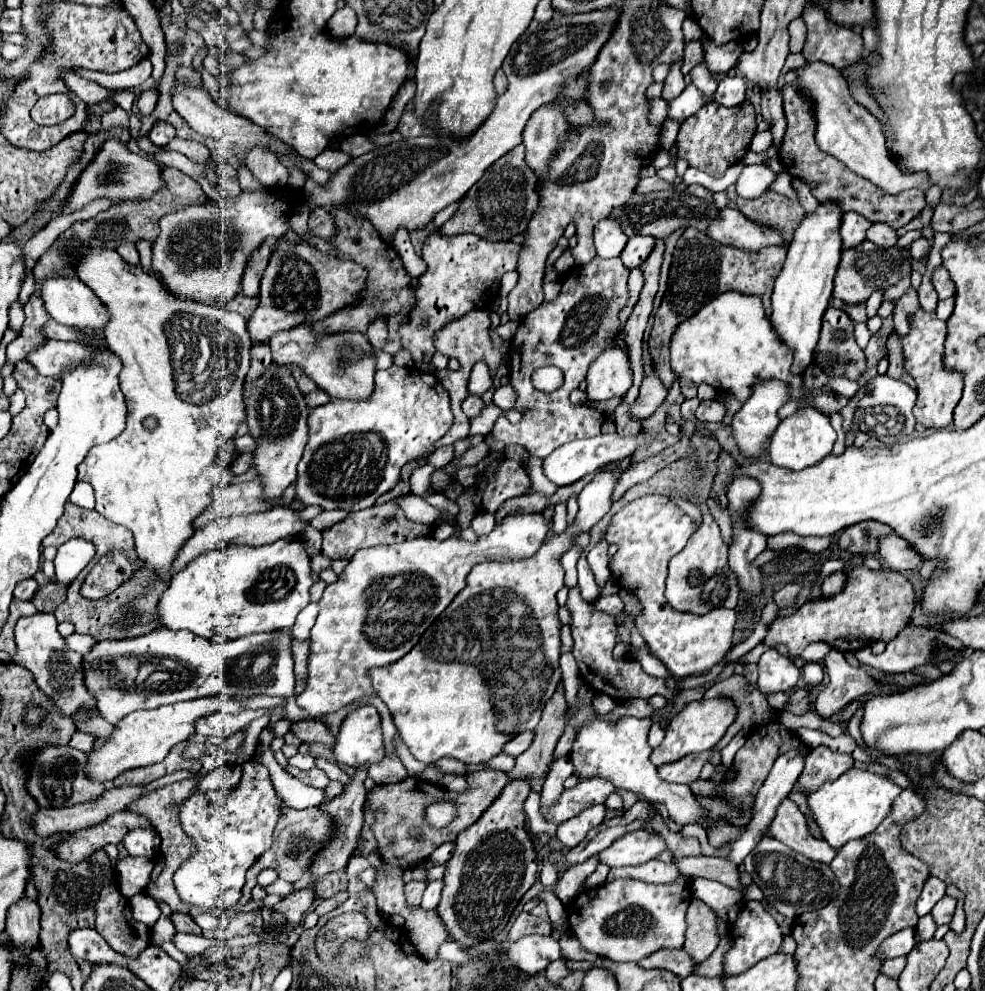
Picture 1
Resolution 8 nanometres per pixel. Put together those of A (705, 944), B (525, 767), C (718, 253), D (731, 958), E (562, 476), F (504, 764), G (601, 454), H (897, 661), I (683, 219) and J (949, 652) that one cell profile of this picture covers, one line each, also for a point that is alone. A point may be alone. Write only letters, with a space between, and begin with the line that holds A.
A
B
C
D
E G
F
H J
I

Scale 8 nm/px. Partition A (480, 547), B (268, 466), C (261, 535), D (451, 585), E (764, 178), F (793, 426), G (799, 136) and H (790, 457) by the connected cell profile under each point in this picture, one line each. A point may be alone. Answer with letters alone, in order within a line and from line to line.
A D
B
C
E
F H
G

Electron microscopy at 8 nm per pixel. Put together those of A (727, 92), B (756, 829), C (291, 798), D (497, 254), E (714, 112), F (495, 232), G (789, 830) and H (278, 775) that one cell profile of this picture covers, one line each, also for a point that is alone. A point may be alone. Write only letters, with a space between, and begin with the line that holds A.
A
B
C H
D
E
F
G

